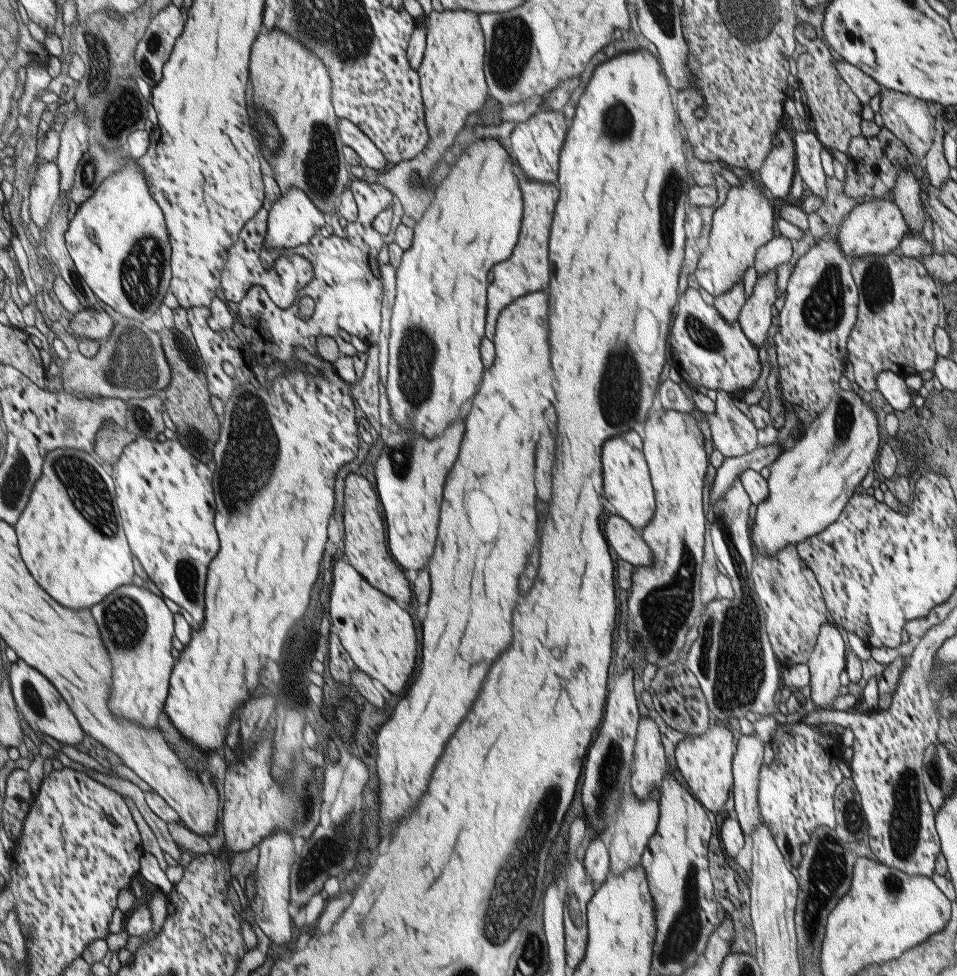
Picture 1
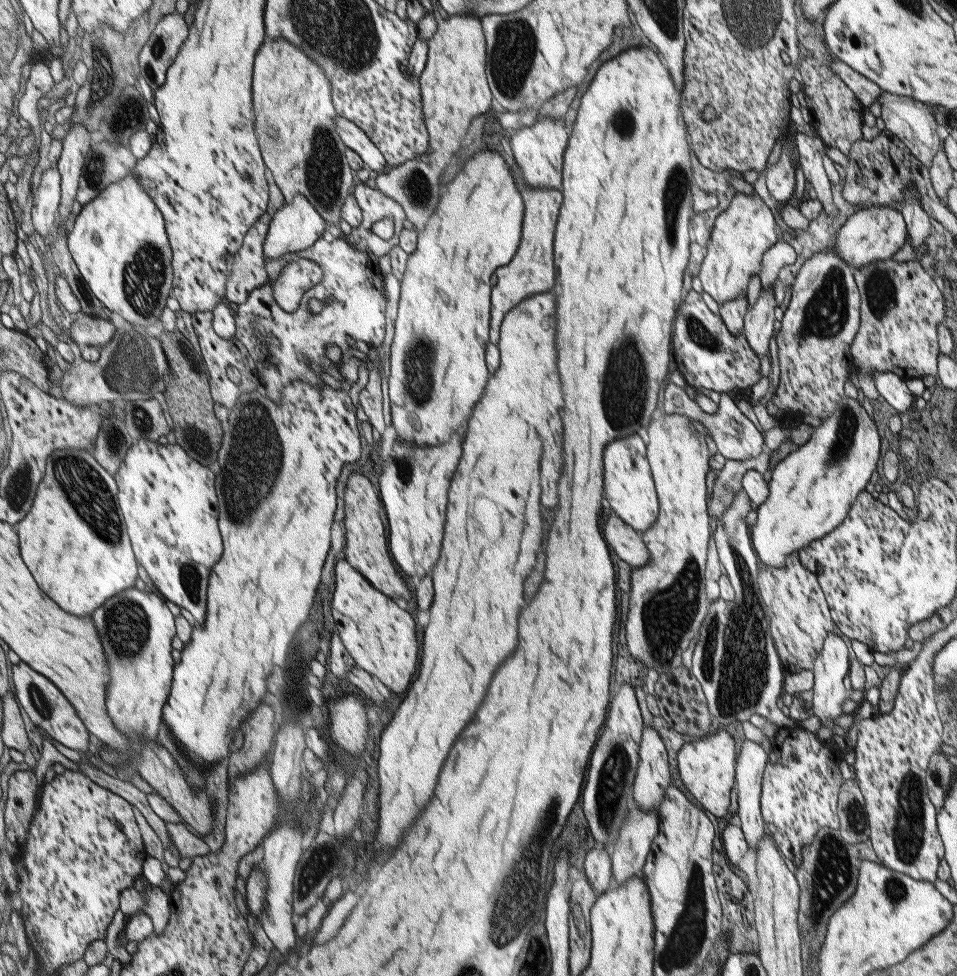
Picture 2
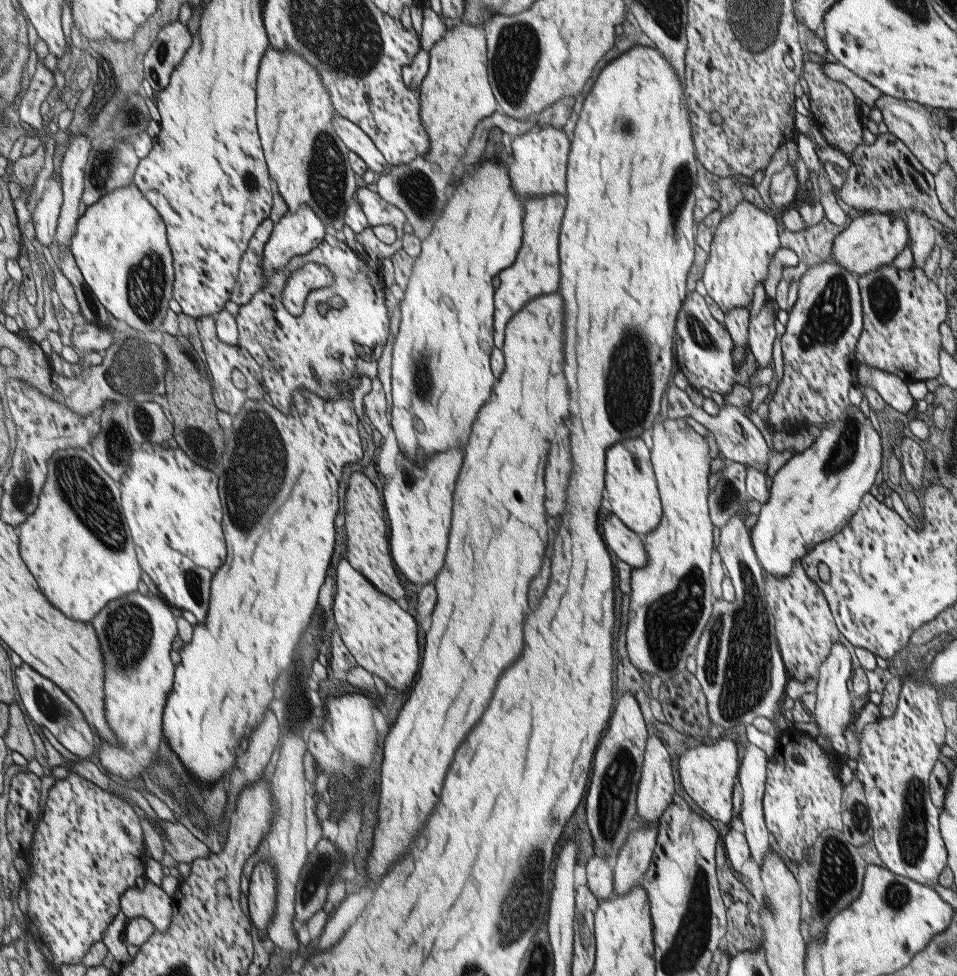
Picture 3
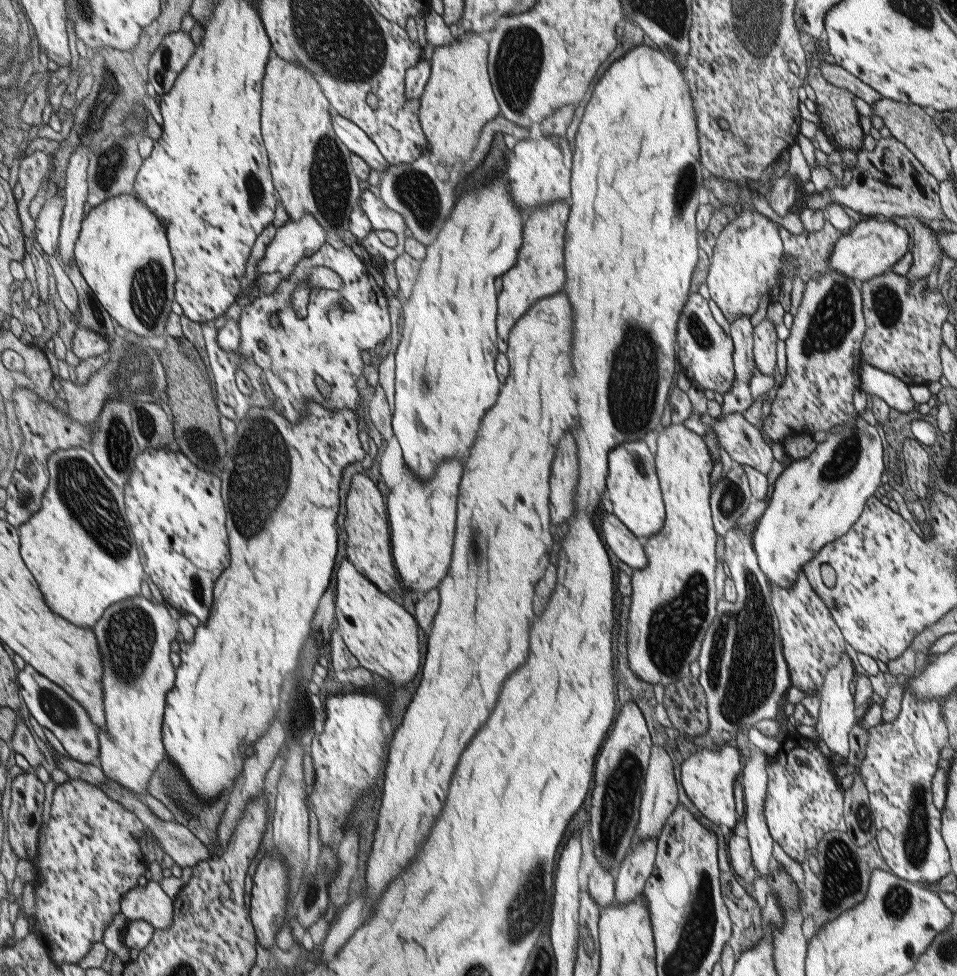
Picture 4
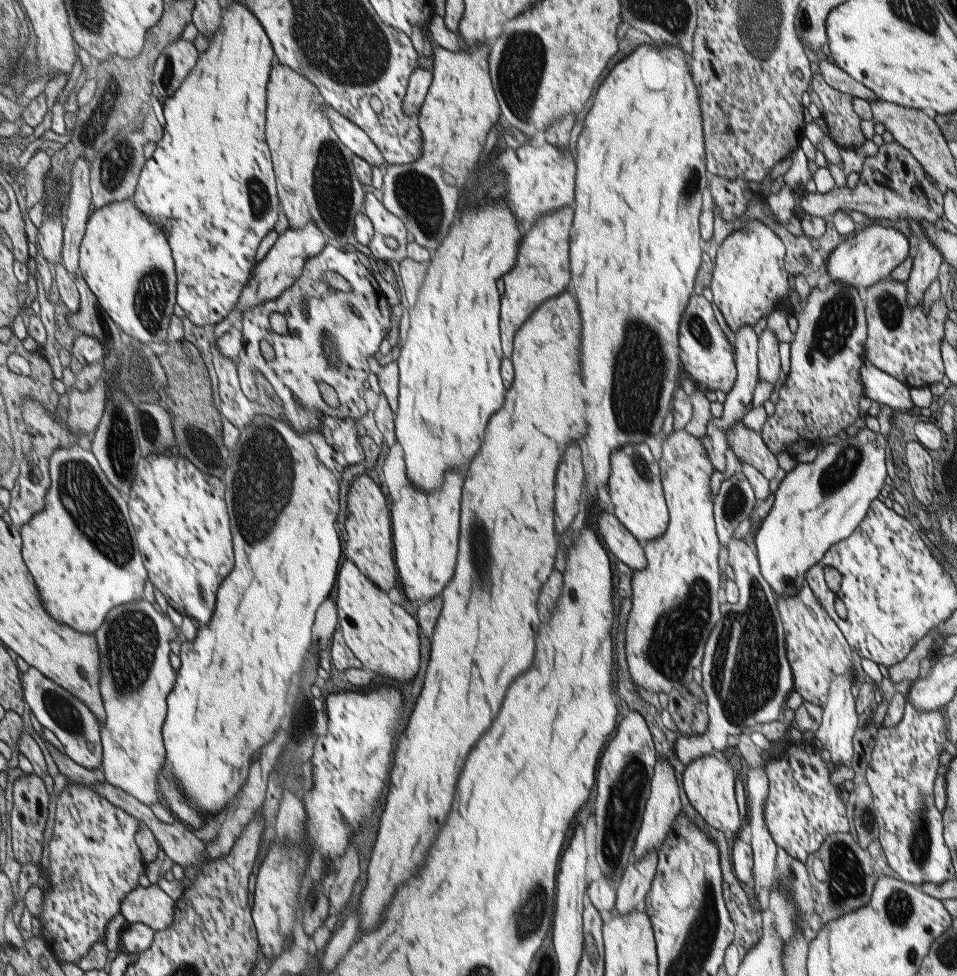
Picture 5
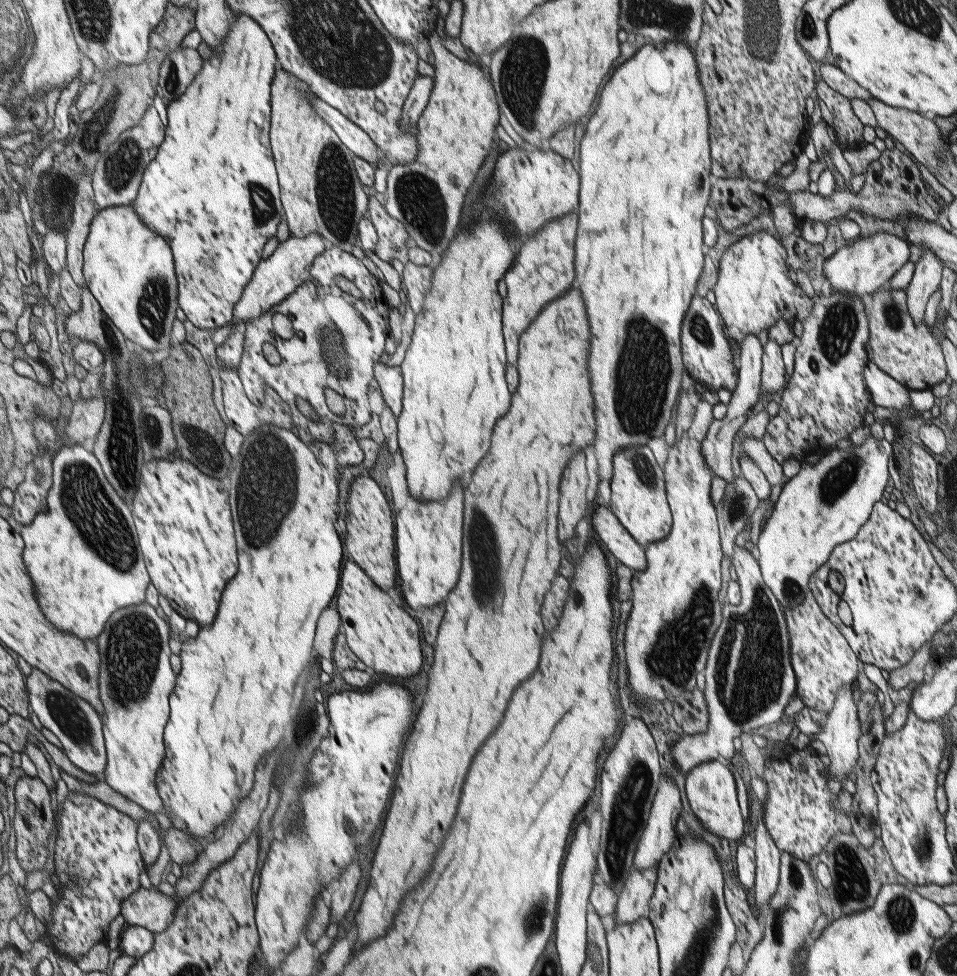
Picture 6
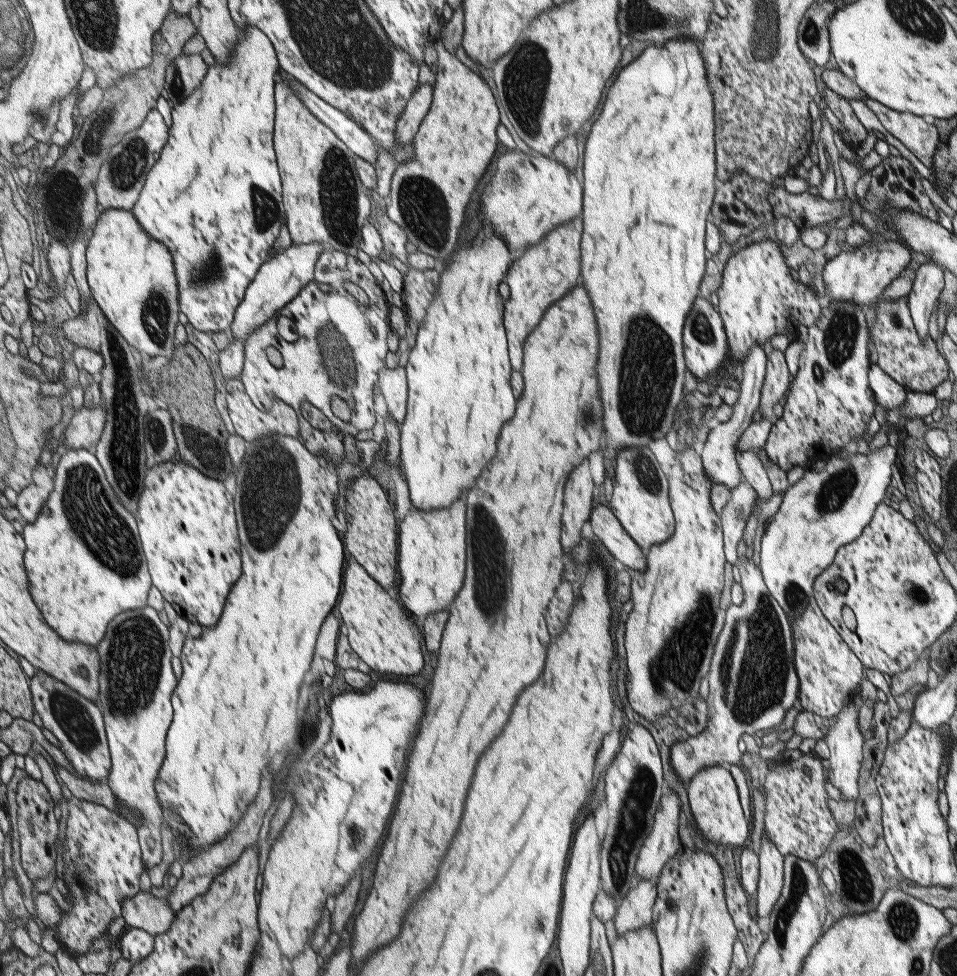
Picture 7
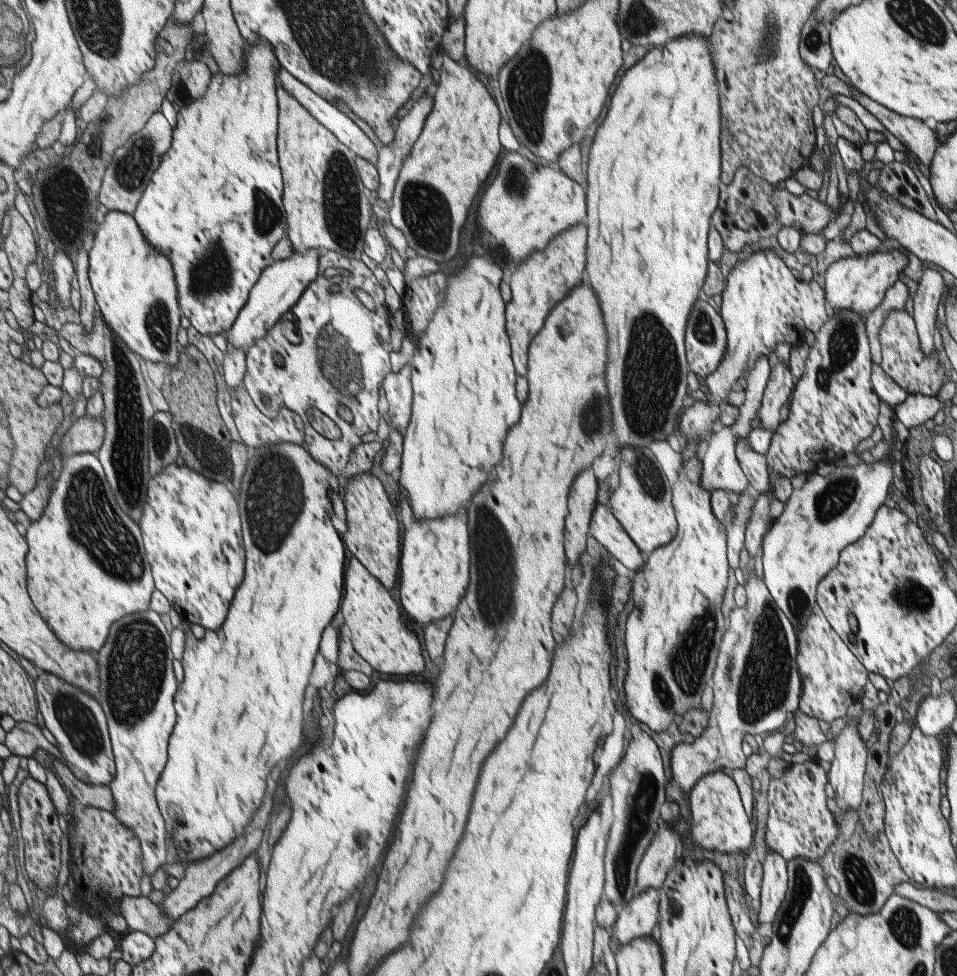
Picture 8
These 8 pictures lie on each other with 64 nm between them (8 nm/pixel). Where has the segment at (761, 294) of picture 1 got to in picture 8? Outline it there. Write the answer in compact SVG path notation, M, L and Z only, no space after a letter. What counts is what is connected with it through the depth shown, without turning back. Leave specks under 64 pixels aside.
M778 359L776 365L770 371L770 379L766 383L762 404L758 410L758 416L762 426L775 432L780 425L780 408L788 402L792 386L796 378L788 372L788 364Z

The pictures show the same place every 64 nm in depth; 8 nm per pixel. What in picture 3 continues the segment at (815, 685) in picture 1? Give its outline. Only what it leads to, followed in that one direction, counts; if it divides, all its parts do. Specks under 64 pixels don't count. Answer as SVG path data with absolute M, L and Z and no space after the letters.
M840 641L832 643L832 649L828 653L828 657L820 663L818 669L818 686L816 688L816 710L813 716L819 728L819 734L823 734L830 739L833 750L838 756L846 752L845 732L848 726L852 726L855 718L854 712L850 712L852 707L852 697L848 690L848 680L852 678L853 669L852 661L850 660L850 652L846 646Z

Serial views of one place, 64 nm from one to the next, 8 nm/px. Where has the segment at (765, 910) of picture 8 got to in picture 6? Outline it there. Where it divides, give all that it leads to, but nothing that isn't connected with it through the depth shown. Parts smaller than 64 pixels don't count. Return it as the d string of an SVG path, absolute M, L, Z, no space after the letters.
M758 818L756 831L754 831L754 852L756 856L756 904L769 902L770 897L778 889L780 879L780 853L781 850L775 845L774 839L770 836L769 830Z

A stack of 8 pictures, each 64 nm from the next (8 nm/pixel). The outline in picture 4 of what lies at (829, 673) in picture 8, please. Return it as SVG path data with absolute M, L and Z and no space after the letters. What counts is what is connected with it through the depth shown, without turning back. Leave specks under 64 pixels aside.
M803 570L797 575L798 579L790 587L770 584L770 602L779 620L784 656L789 661L794 686L804 691L806 696L819 696L826 671L840 661L842 653L846 653L846 640L830 609L814 591Z

